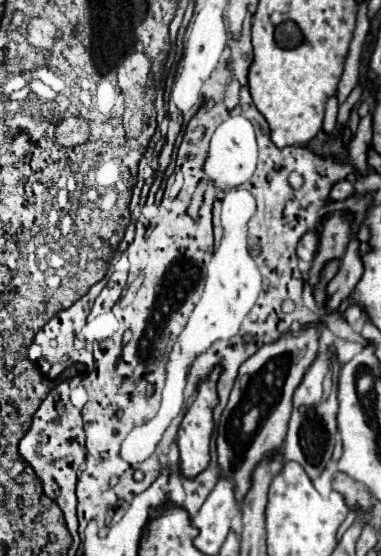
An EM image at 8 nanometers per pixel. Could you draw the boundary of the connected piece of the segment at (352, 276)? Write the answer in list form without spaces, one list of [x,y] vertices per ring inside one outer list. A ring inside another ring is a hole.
[[[352,238],[344,256],[342,256],[338,274],[332,278],[332,282],[326,288],[328,290],[328,310],[330,312],[336,310],[338,304],[352,294],[354,286],[360,282],[360,278],[364,274],[364,264],[362,264],[362,256],[360,256],[358,248],[360,248],[360,240]]]

